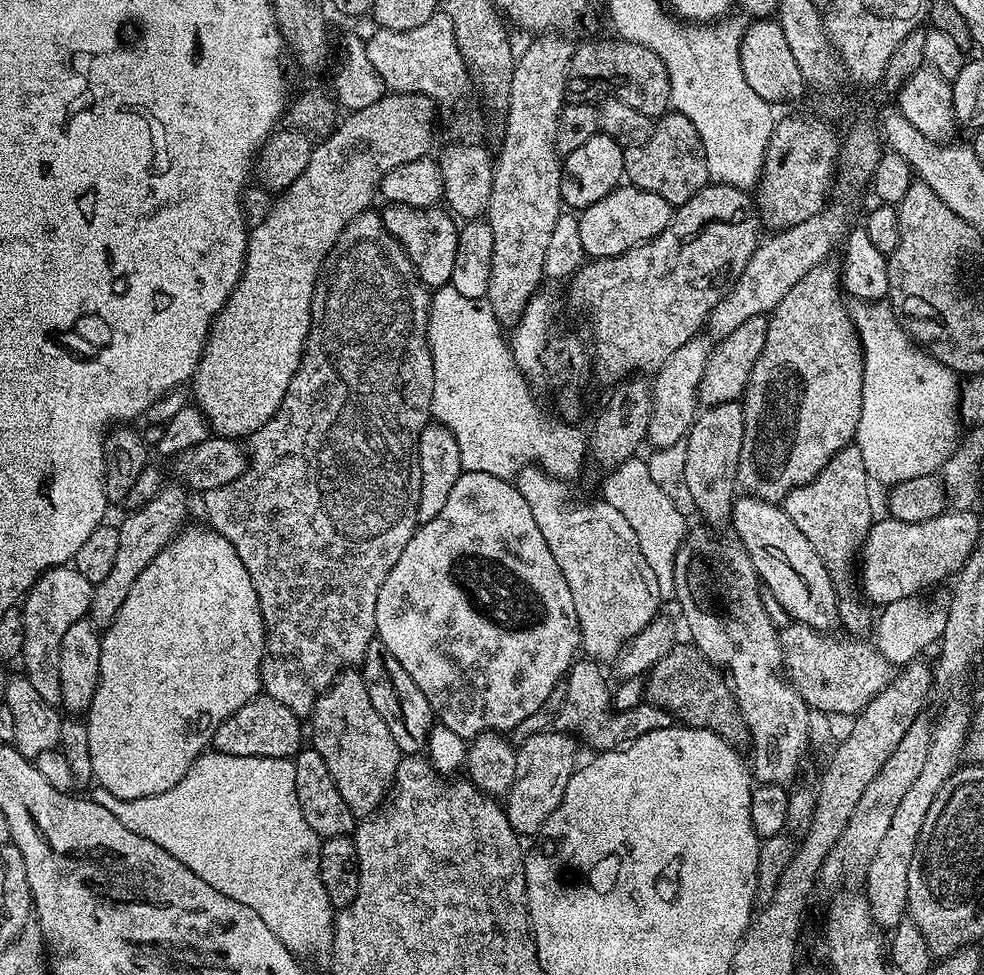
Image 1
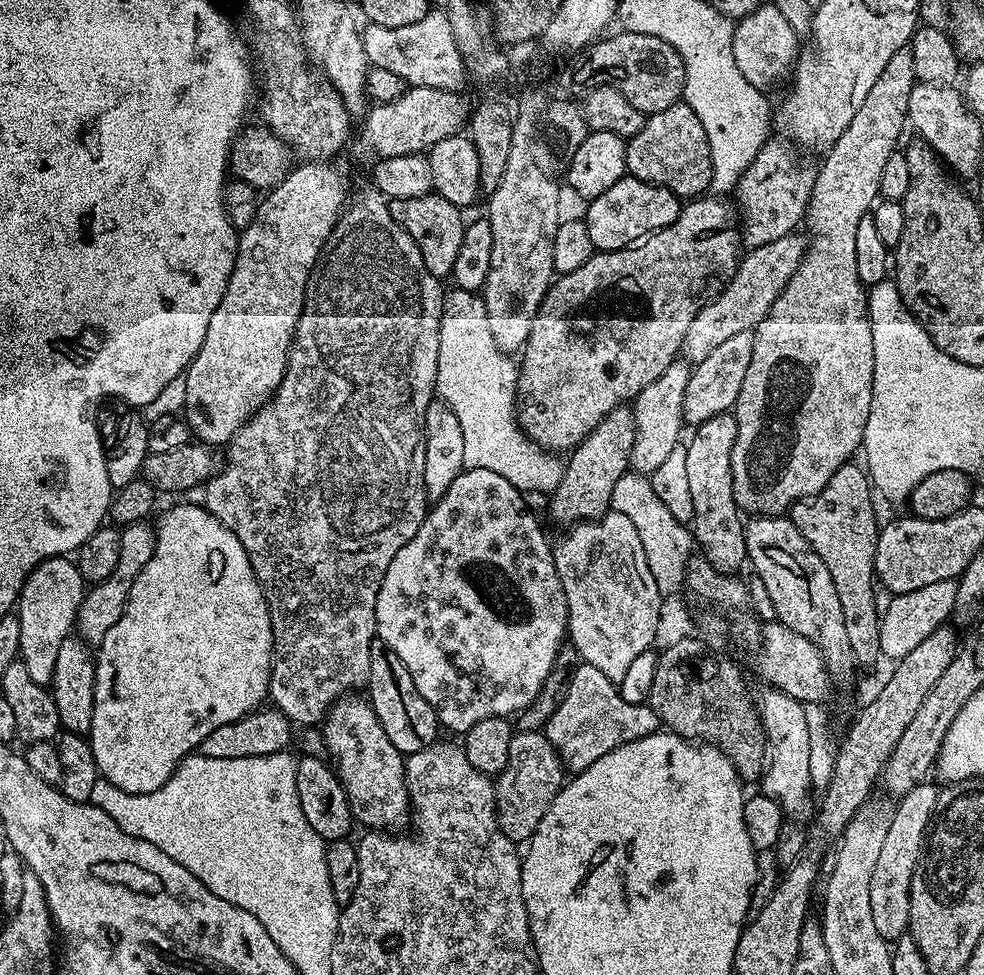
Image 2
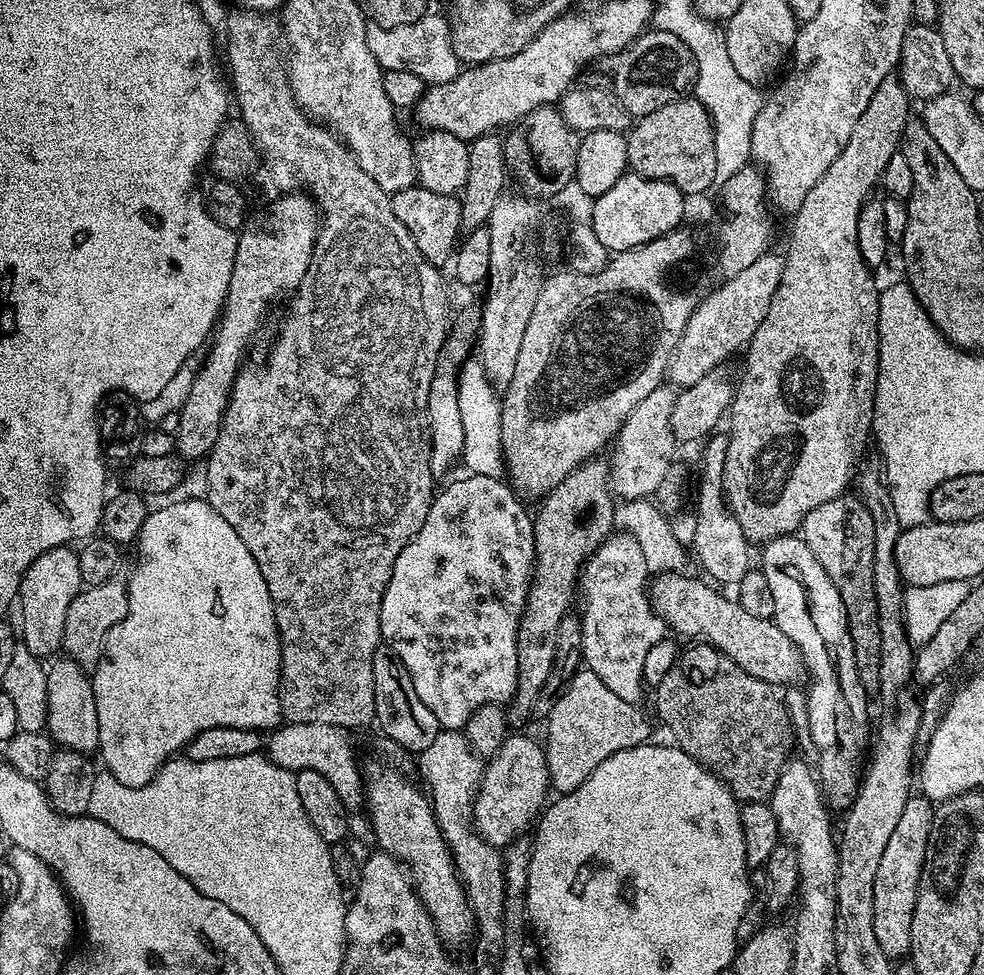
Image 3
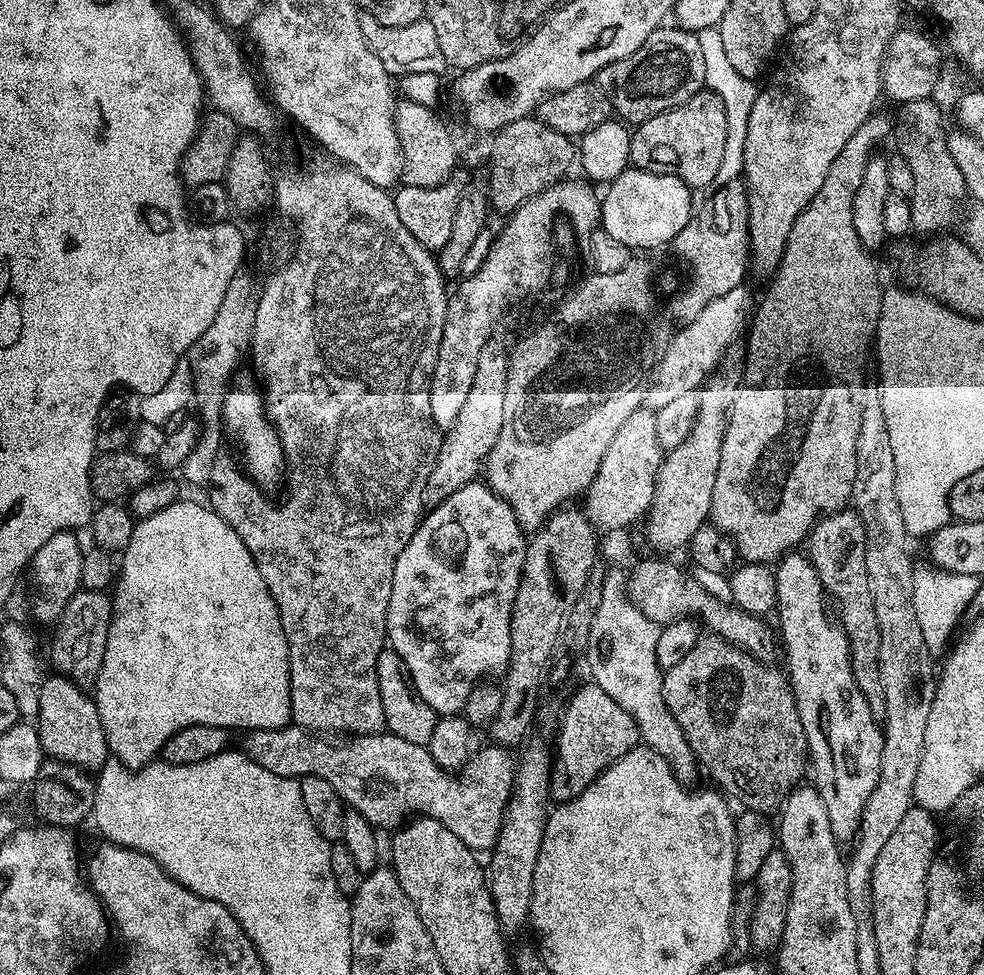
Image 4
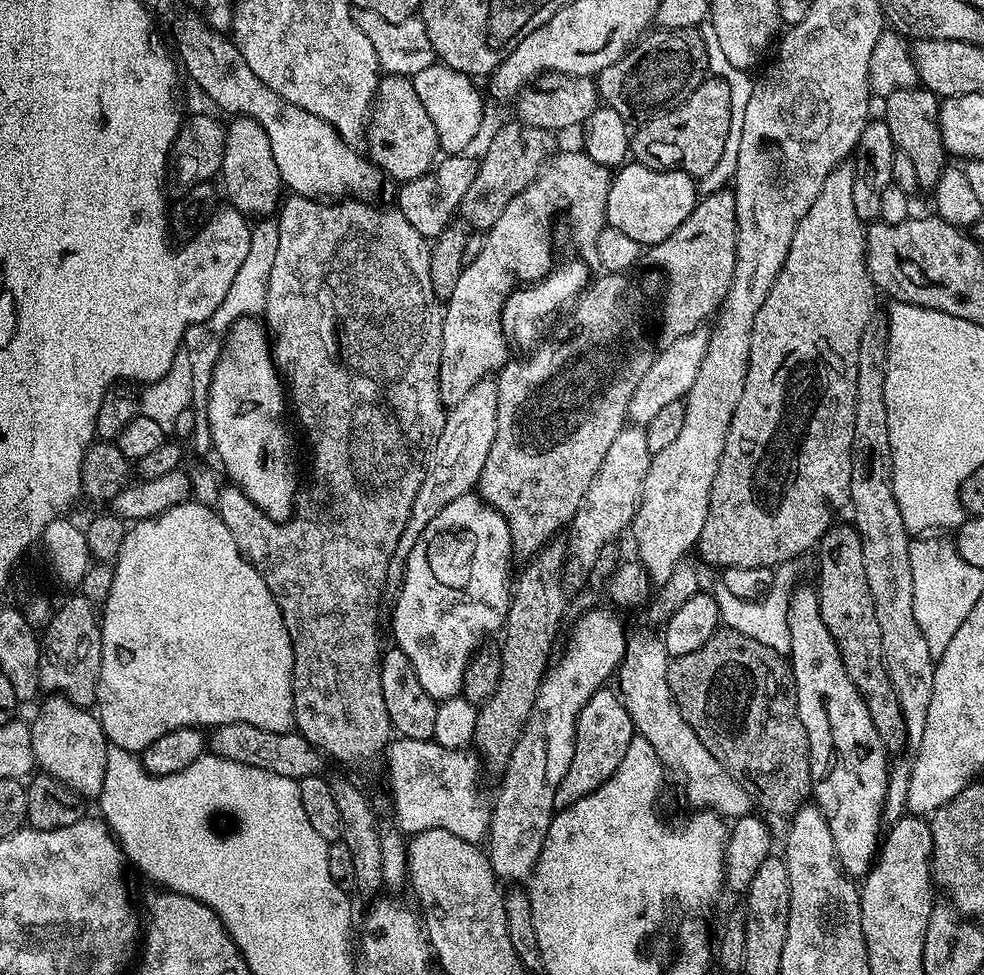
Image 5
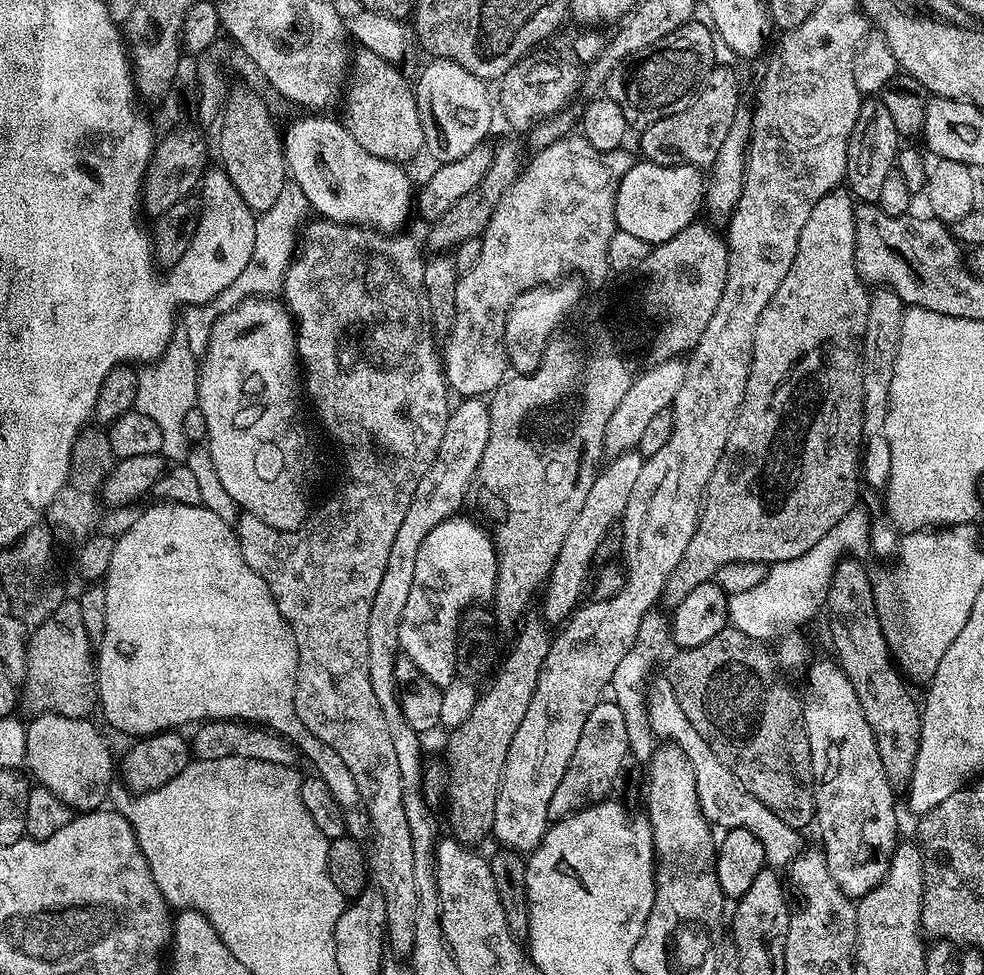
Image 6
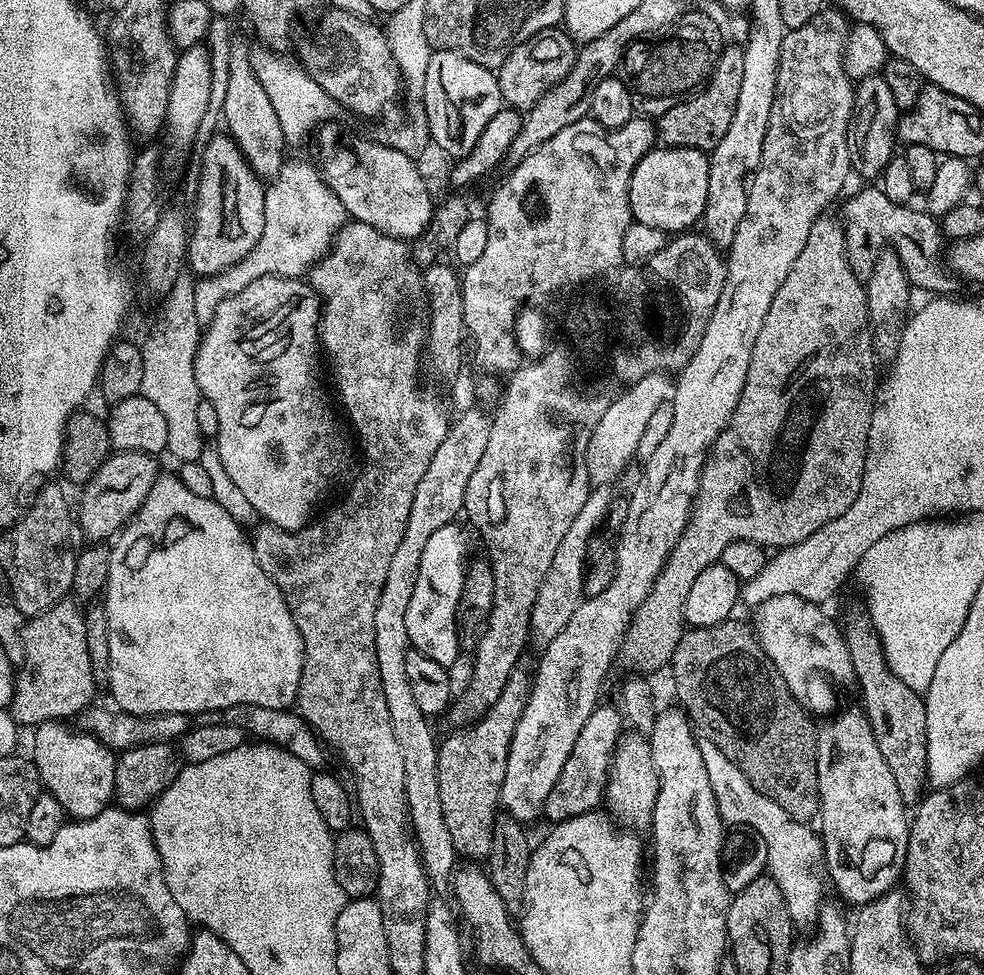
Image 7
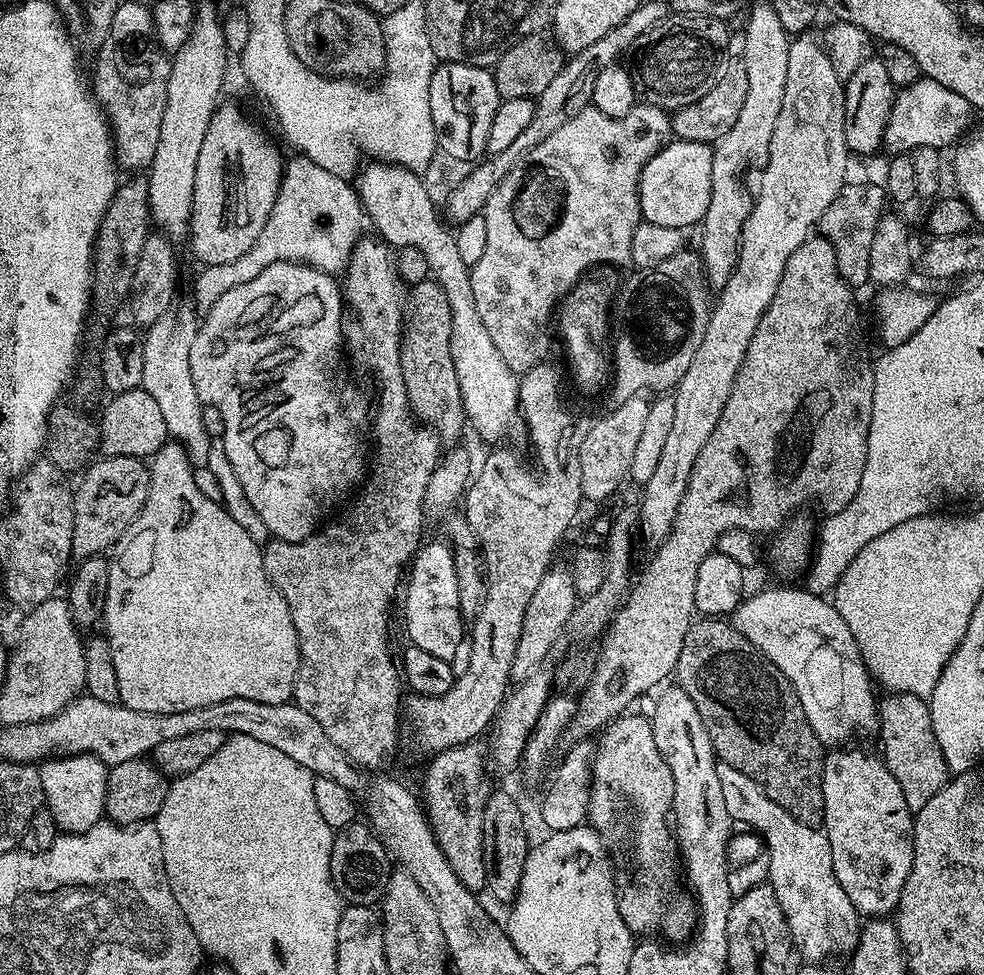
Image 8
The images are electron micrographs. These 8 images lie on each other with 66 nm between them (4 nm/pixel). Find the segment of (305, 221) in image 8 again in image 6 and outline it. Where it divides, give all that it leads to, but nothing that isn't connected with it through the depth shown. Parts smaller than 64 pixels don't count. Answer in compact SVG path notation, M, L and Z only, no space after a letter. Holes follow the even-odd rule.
M292 182L283 188L281 193L278 194L277 201L269 209L259 213L256 222L256 245L254 246L254 254L250 258L246 270L242 270L242 274L238 274L238 278L234 278L234 282L230 282L230 286L220 292L218 304L221 304L219 306L221 309L227 310L232 307L235 301L253 295L259 289L256 287L267 276L276 276L276 278L283 277L284 273L288 271L288 265L294 259L294 249L298 244L296 219L299 216L306 215L307 212L310 212L310 201L304 195L304 191L295 182Z

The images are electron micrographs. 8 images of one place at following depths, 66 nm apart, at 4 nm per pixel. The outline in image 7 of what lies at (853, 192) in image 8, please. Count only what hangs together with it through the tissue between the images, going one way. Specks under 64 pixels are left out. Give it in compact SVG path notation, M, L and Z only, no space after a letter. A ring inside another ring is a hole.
M864 186L861 192L856 192L844 204L844 216L842 215L844 226L844 241L848 243L848 261L852 263L854 274L862 281L867 282L871 278L871 270L878 255L885 246L891 245L893 249L906 254L906 267L908 280L913 289L925 288L928 294L952 294L958 283L957 277L953 275L946 263L946 237L941 231L941 225L937 217L932 216L925 210L915 212L912 206L895 204L886 198L883 187Z

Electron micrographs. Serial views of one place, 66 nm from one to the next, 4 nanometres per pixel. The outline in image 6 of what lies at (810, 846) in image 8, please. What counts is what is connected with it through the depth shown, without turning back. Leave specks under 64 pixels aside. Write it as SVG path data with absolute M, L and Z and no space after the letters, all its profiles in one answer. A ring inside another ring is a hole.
M667 679L655 680L651 681L646 693L648 721L652 727L653 737L664 742L674 738L675 743L679 744L680 749L686 754L686 758L690 758L690 766L694 766L700 808L705 816L713 825L719 826L721 824L721 829L724 830L749 828L754 834L758 834L758 838L766 850L766 861L769 865L791 865L802 851L801 833L789 826L779 814L765 806L761 800L754 798L754 794L745 790L743 782L733 774L727 764L722 762L722 758L718 758L718 754L714 754L714 750L706 742L706 738L702 738L698 734L698 730L694 730L690 718L686 718L686 714Z

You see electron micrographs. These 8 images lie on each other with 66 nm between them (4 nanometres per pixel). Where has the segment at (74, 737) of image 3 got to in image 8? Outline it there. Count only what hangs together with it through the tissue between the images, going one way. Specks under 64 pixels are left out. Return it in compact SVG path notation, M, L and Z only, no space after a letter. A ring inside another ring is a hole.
M60 754L48 758L39 765L44 801L48 812L54 814L54 822L61 833L85 832L90 826L101 823L105 819L106 794L108 793L109 765L104 764L97 756L87 754Z

